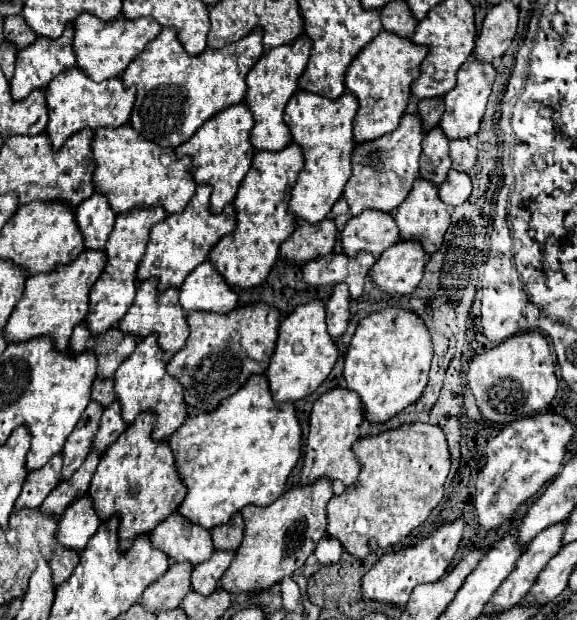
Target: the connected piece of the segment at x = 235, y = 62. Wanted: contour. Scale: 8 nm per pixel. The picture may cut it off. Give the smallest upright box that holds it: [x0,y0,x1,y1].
[122,28,262,148]

